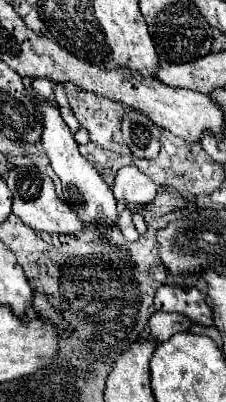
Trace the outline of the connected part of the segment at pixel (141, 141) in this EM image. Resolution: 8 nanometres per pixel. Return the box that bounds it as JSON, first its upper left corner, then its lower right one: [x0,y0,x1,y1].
[120,106,162,158]

